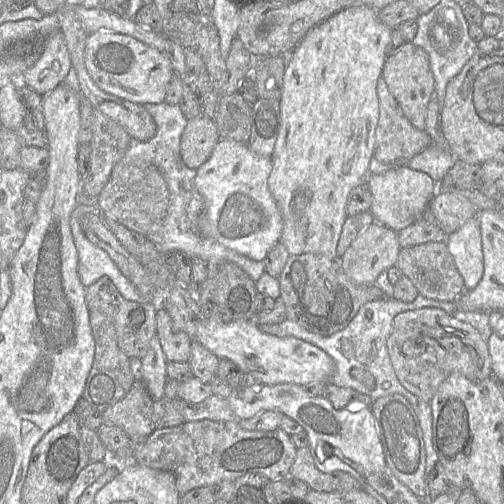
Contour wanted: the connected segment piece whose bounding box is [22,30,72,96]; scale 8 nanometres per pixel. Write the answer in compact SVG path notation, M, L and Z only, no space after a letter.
M58 30L48 38L38 61L22 76L27 87L44 96L63 84L71 67L65 36Z

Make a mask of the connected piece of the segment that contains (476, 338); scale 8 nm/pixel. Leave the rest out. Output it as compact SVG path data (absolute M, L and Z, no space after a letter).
M425 307L397 314L387 349L400 383L427 403L441 383L454 372L474 382L493 377L488 343L478 330L439 308Z

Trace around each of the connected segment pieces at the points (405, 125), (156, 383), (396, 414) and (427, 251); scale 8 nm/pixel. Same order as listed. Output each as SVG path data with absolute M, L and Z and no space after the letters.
M382 76L377 82L377 96L379 100L379 119L375 131L373 157L387 165L405 165L407 161L422 153L433 144L430 135L424 130L415 128L390 93Z
M157 334L150 342L150 348L142 361L143 384L154 401L165 398L164 386L168 378L167 359Z
M389 394L375 400L370 409L376 420L387 466L393 475L414 495L426 499L426 450L419 419L410 402L400 394Z
M446 241L427 242L401 248L395 266L408 277L420 295L439 301L456 301L465 291L465 284Z

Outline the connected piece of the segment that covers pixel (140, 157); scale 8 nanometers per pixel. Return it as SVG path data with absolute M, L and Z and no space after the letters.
M166 101L160 104L144 104L157 125L156 135L148 141L131 139L122 162L132 165L151 163L163 174L169 190L169 204L166 218L160 228L146 237L161 253L180 251L190 258L198 257L204 261L225 259L240 266L256 283L265 272L263 261L255 261L222 244L201 236L198 231L198 218L204 210L205 201L197 191L194 179L196 170L187 167L181 157L181 137L188 123L178 105L170 105Z

